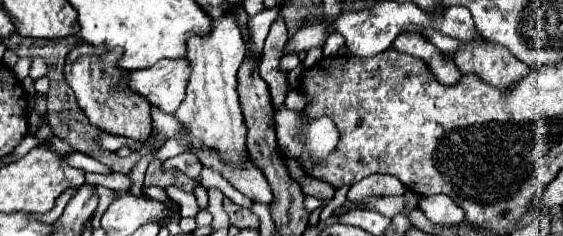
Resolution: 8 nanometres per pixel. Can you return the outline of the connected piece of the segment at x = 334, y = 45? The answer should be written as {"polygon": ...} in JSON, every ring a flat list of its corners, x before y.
{"polygon":[[333,33,333,37,331,37,331,39,327,39,327,43,325,43,323,55,325,55,325,57,329,57,329,55,337,55,337,51,339,51,343,45,345,45,343,37,341,37,341,35,337,35,337,33]]}

